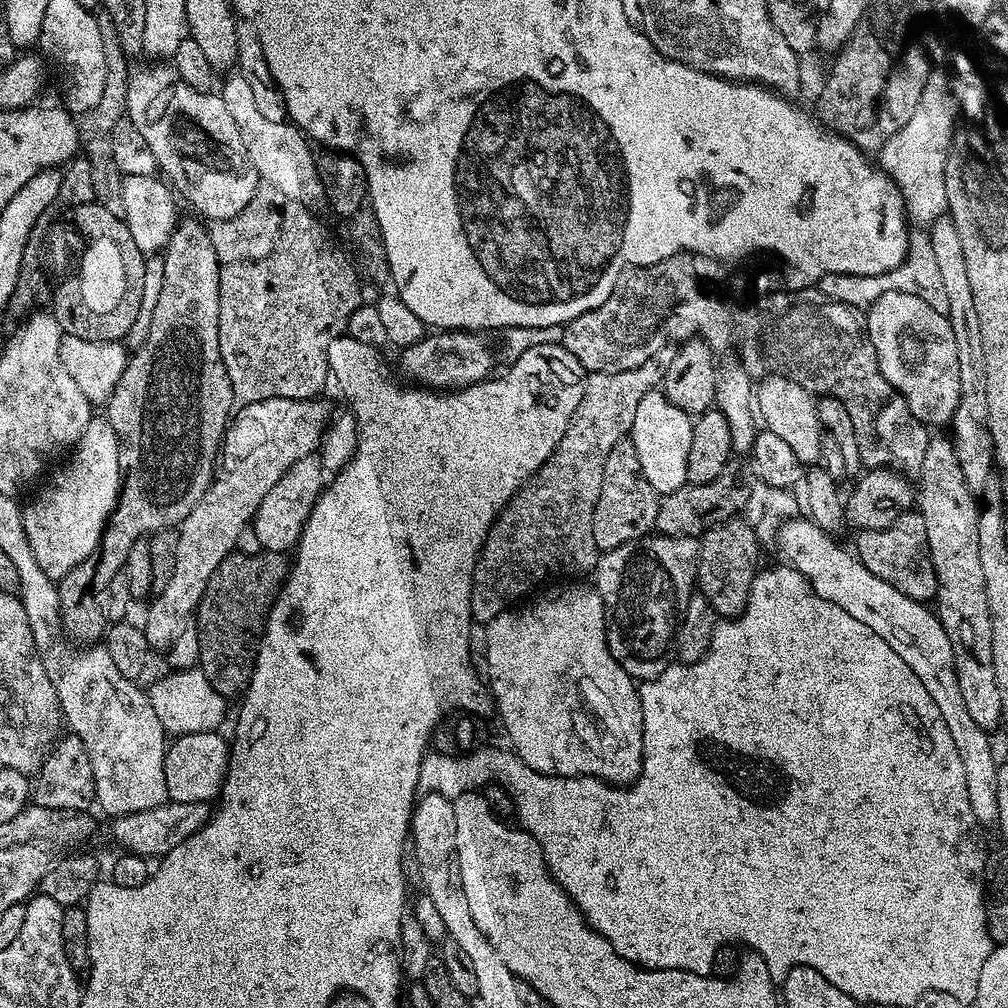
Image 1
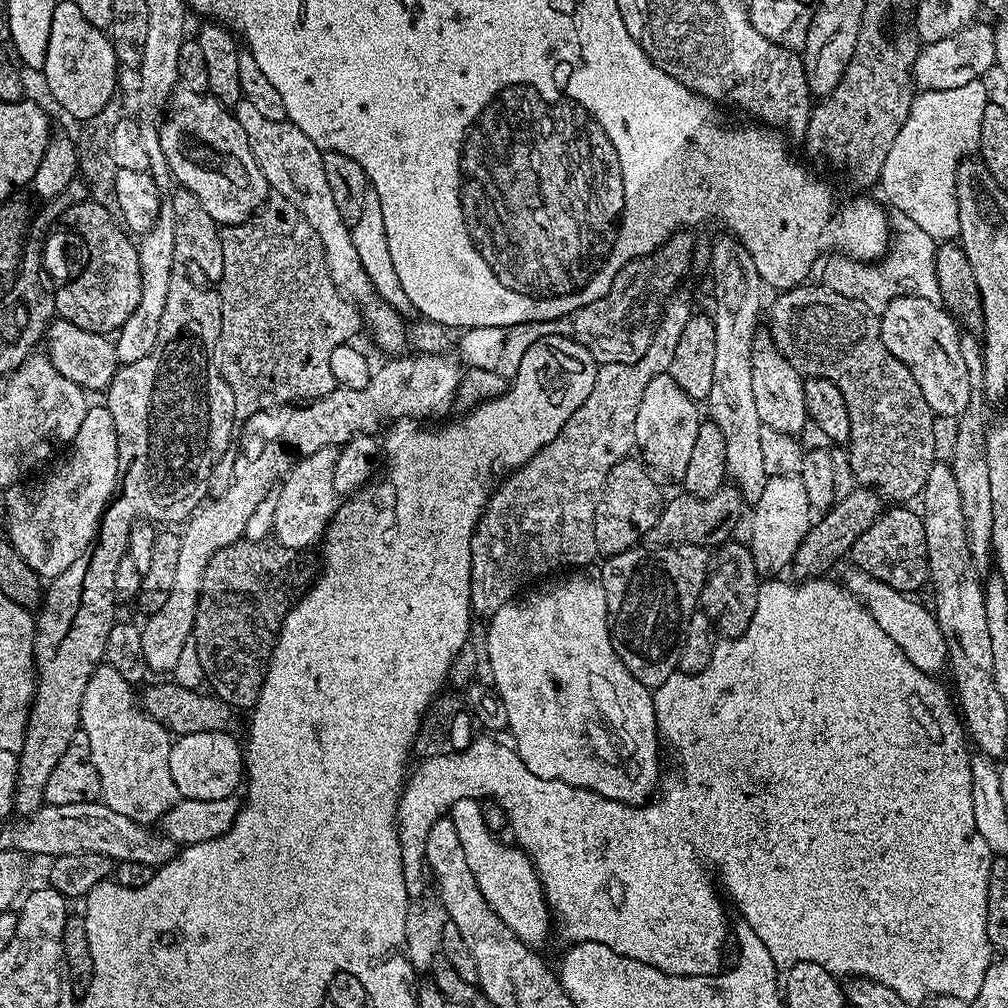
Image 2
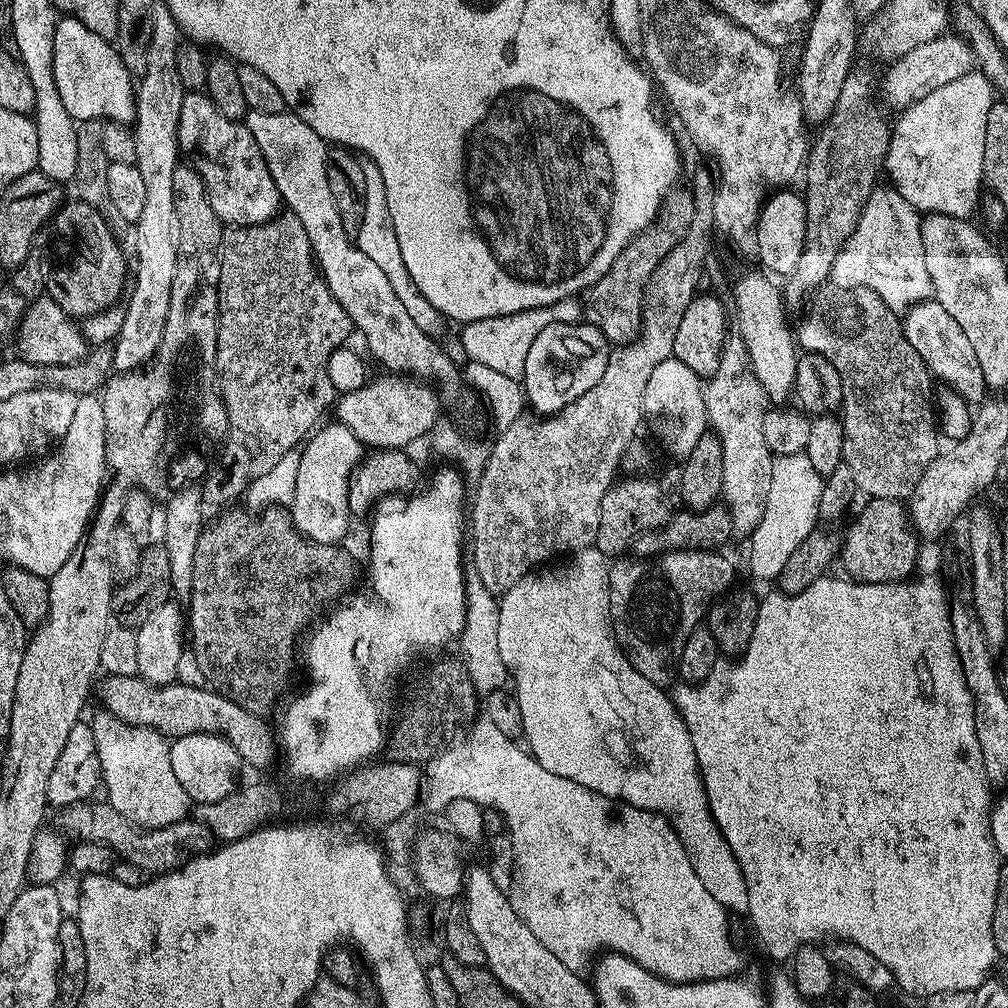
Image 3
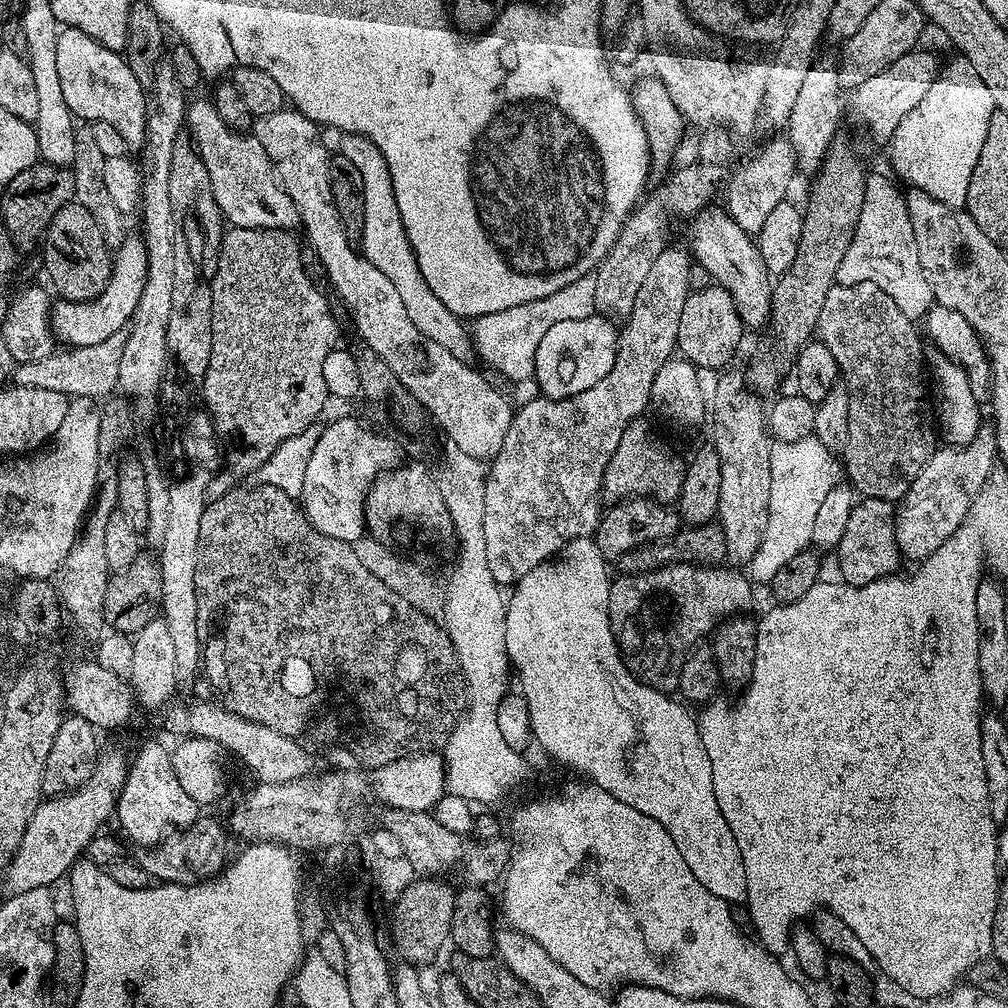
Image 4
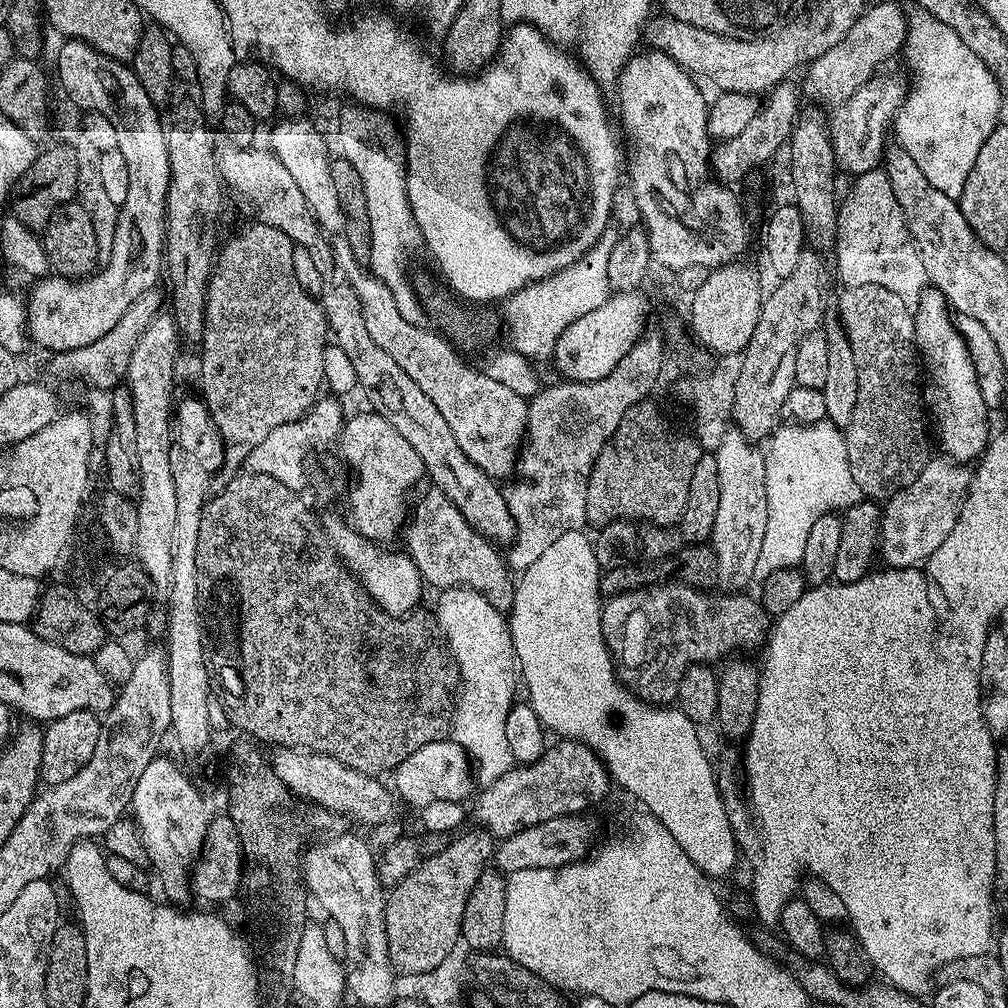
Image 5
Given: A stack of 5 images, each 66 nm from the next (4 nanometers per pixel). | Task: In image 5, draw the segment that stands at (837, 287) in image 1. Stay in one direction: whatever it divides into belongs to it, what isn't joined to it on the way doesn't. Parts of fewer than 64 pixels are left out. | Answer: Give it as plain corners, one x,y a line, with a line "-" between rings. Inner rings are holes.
883,167
875,168
851,182
848,197
845,200
843,197
838,204
838,235
834,241
836,272
840,275
841,285
844,288
853,288
855,284
886,286
886,290
894,290
894,294
898,294
908,308
915,310
929,279
926,266
922,266
922,258
906,226
902,206
898,206
898,198
894,198
894,186
890,186
887,171

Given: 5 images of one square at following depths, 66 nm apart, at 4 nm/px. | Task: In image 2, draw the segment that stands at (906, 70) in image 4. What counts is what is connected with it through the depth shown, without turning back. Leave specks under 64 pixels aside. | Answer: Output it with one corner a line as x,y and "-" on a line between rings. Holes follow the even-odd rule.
981,22
967,24
949,36
943,36
938,42
924,44
922,51
916,55
912,67
914,84
920,90
954,90
970,82
984,78
988,71
993,71
996,63
993,29

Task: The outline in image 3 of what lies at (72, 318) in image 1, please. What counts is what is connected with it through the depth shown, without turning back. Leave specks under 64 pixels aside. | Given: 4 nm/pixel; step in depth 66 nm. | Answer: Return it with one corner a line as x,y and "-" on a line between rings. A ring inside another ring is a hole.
116,238
84,240
69,242
67,247
76,257
69,264
62,265
53,276
51,273
47,295
52,297
55,304
62,306
67,316
73,318
87,318
113,307
119,301
116,299
125,295
126,281
130,276
130,264
124,261
121,241

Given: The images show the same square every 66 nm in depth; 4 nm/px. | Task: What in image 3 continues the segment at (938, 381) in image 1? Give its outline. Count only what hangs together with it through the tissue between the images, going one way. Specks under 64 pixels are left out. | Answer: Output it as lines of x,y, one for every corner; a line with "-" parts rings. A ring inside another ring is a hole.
936,299
924,300
907,309
902,316
902,331
904,341
915,350
939,383
941,380
944,386
957,392
969,405
979,406
984,403
986,385
982,366
978,366
978,354
974,354
974,346
970,346
966,334
962,334
962,326
958,326
958,322
954,322
954,318
942,310

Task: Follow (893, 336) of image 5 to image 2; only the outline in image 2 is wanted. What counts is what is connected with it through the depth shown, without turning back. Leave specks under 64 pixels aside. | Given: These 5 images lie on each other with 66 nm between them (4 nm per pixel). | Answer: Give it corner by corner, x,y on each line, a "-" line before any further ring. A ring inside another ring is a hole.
797,286
779,293
780,296
772,304
772,309
767,309
768,328
772,341
776,343
776,348
790,362
790,366
797,368
805,377
821,376
830,382
834,382
838,386
838,390
842,390
842,398
846,398
846,410
850,410
850,438
846,445
850,466
853,470
853,478
857,485
872,488
875,492
880,493
881,497
888,502
912,502
912,500
921,495
926,486
926,478
930,478
930,470
933,464
937,463
936,456
936,424
934,414
930,410
930,406
926,402
926,398
922,398
922,390
918,386
918,382
914,382
914,374
910,374
910,370
898,358
894,358
894,354
890,354
890,350
886,350
886,346
880,337
880,318
879,315
869,305
863,304
861,300
854,298
846,298
842,294
834,294
834,290
823,286
815,286
816,288
808,288
809,286
-
796,300
804,300
796,308
-
933,420
933,421
932,421

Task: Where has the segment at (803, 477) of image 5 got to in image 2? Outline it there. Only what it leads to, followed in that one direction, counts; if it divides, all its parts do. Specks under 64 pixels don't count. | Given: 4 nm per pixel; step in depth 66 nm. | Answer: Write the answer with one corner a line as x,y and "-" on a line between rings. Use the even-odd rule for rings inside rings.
791,475
769,478
766,490
762,490
762,498
754,501
754,508
756,513
752,516
752,540
750,539
754,566
761,577
772,578
791,565
802,538
806,538
814,516
811,516
813,513
810,511
802,482

